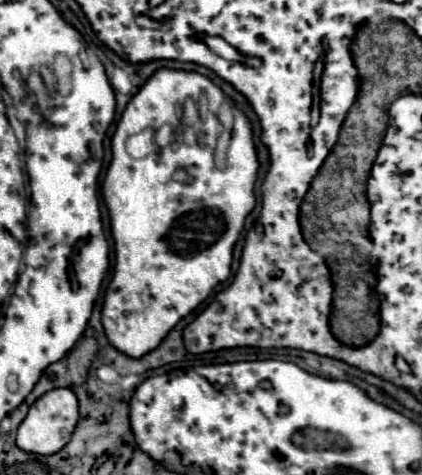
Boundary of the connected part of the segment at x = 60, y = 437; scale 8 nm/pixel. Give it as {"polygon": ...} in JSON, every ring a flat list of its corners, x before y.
{"polygon":[[51,389,31,405,27,417,19,425,17,447,27,453,53,455,71,441,73,429,77,425,77,417,79,417,79,409,77,409,75,393,71,389]]}

